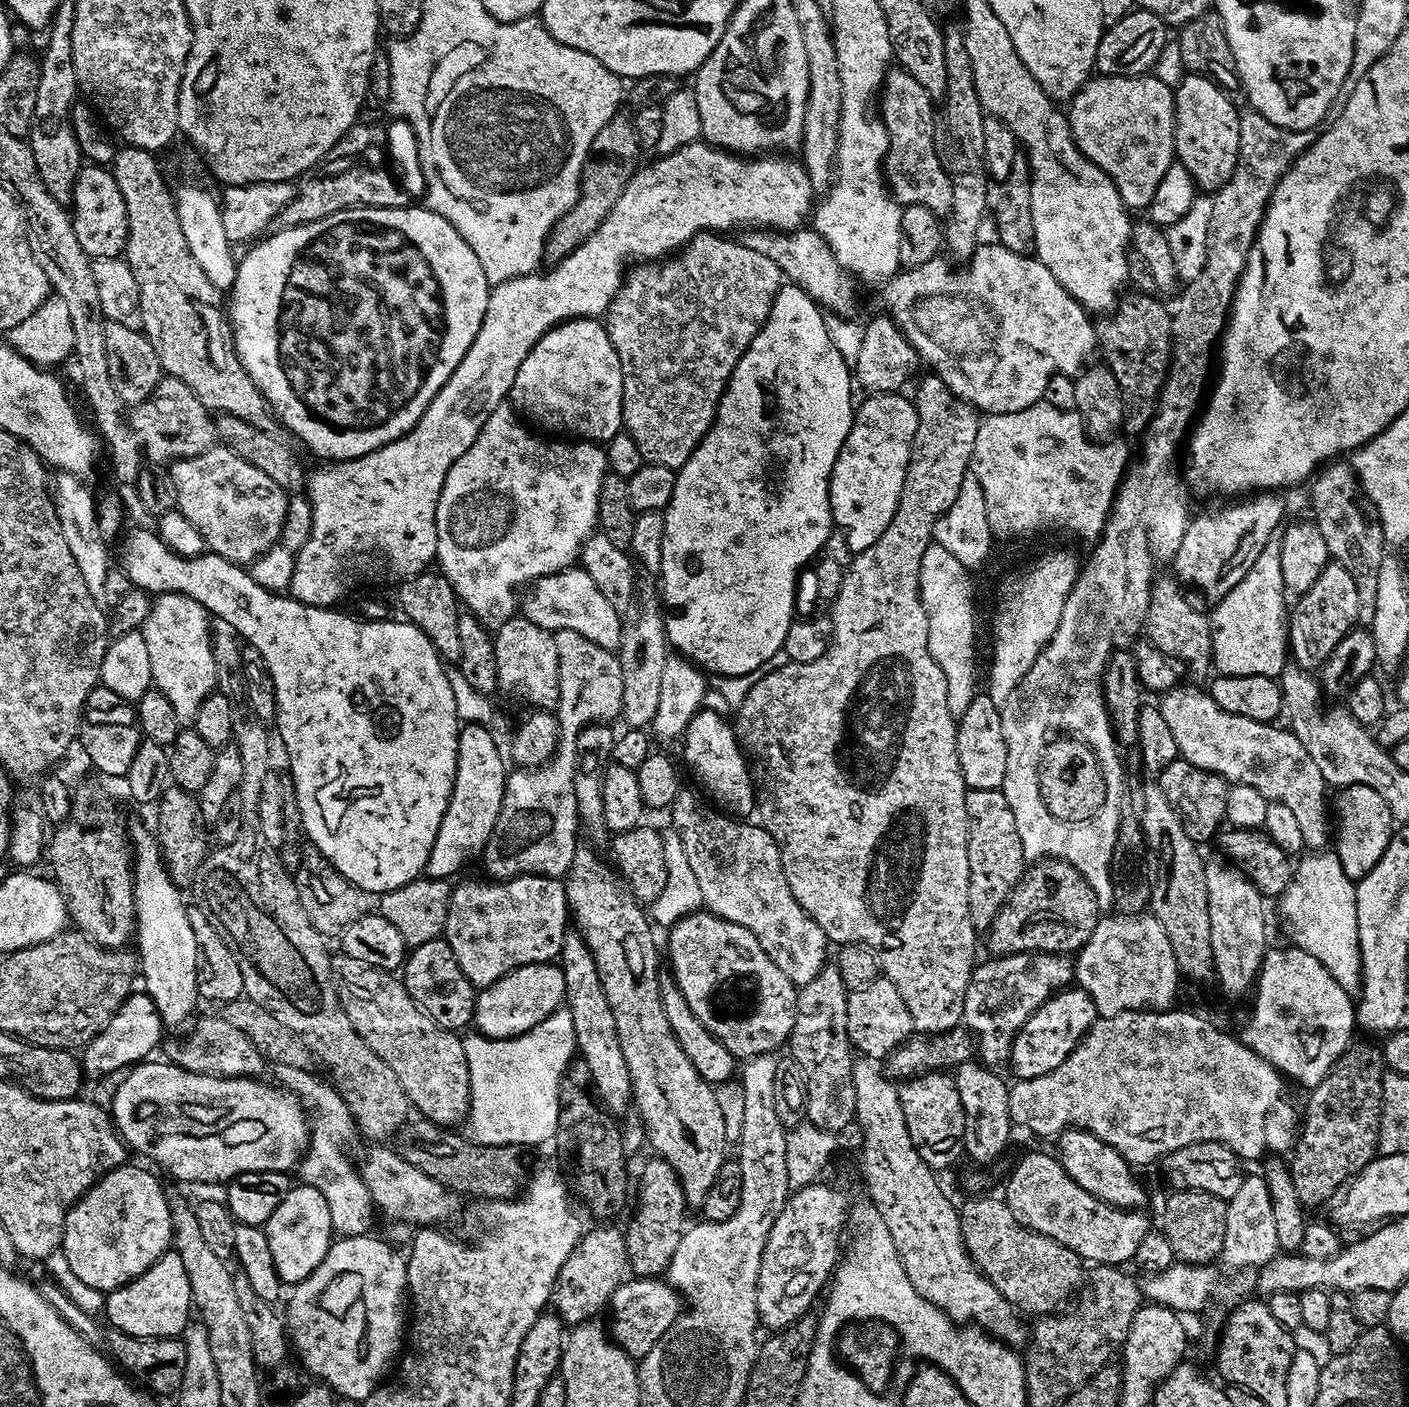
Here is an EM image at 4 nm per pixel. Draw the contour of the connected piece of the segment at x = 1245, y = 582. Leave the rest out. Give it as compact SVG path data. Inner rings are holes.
M1280 527L1278 530L1275 531L1275 537L1270 540L1270 543L1268 546L1266 546L1266 549L1263 550L1262 555L1260 558L1258 558L1258 562L1254 564L1253 570L1251 570L1250 574L1246 576L1234 588L1234 590L1230 593L1230 595L1227 595L1226 598L1220 600L1219 604L1215 605L1215 608L1211 611L1210 617L1211 617L1211 634L1213 638L1213 650L1216 654L1213 658L1213 667L1215 668L1215 671L1220 676L1226 676L1226 677L1268 677L1273 678L1275 680L1281 679L1284 675L1285 669L1288 667L1288 663L1290 660L1290 641L1288 639L1288 626L1290 623L1289 618L1289 610L1290 610L1290 604L1287 604L1286 598L1288 598L1287 594L1287 587L1285 584L1285 574L1282 570L1282 546L1284 545L1284 537L1287 533L1287 529L1285 527Z

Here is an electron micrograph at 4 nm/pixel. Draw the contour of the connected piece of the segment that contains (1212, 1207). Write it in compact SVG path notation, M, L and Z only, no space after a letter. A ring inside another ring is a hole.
M1194 1188L1172 1195L1164 1208L1162 1231L1170 1240L1175 1257L1185 1265L1208 1266L1218 1260L1225 1247L1228 1228L1228 1202Z

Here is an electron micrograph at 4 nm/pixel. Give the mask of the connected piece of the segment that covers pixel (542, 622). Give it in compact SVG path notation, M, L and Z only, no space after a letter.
M575 568L560 572L558 575L547 576L540 582L540 588L542 590L536 594L536 616L534 616L534 623L540 628L546 629L550 633L560 631L578 632L586 640L590 640L591 643L608 652L617 653L619 651L621 640L624 637L623 617L617 614L612 604L600 592L596 582L586 571Z

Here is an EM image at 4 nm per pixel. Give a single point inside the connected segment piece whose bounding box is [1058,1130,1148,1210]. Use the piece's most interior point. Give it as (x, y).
(1099, 1169)

